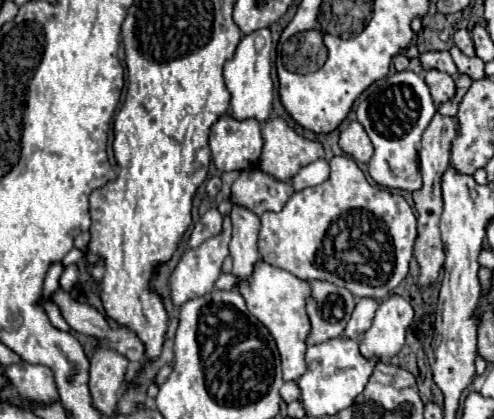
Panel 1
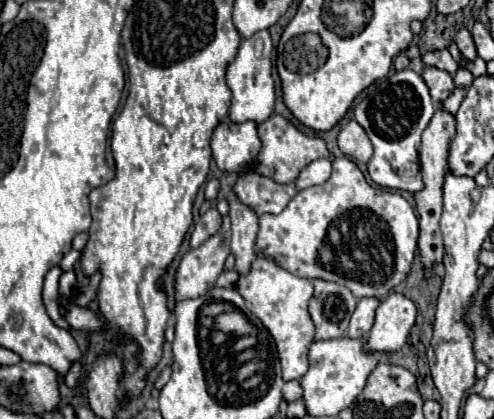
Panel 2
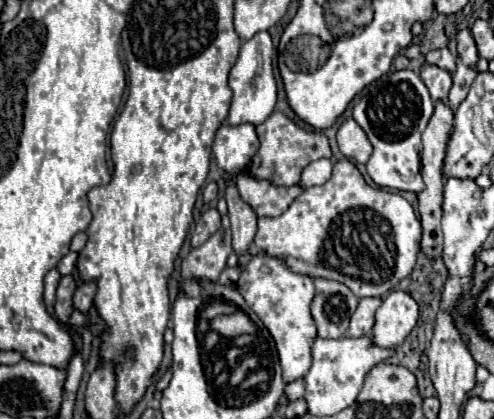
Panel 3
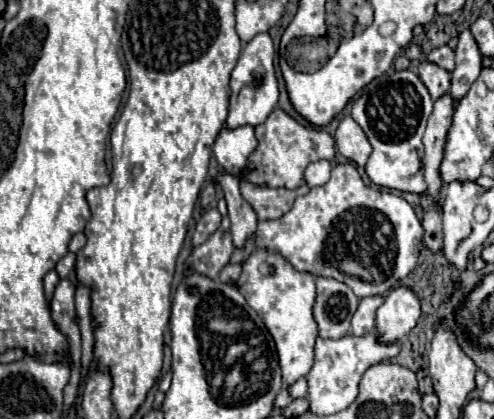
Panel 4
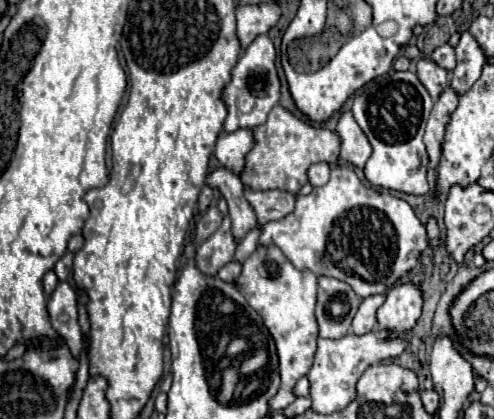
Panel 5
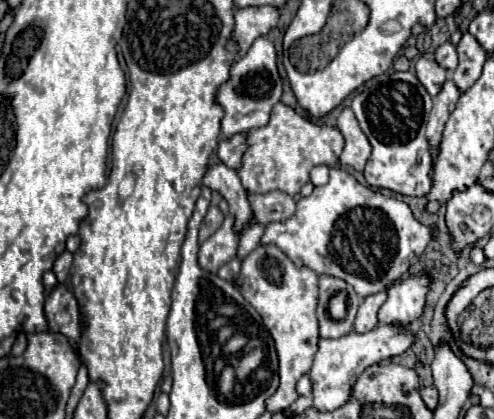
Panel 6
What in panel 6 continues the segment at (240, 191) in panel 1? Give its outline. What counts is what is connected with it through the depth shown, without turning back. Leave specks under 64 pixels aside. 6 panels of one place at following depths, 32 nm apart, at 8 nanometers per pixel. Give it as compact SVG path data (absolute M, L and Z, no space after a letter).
M278 190L268 194L248 194L248 202L252 204L256 222L260 224L286 220L296 210L296 200L290 194Z

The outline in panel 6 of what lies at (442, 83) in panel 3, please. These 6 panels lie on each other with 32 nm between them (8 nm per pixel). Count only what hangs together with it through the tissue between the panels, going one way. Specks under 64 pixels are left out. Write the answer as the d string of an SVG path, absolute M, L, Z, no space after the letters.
M420 56L416 60L416 76L422 82L422 86L430 92L430 96L436 96L448 78L448 72L444 68L440 68L434 60Z

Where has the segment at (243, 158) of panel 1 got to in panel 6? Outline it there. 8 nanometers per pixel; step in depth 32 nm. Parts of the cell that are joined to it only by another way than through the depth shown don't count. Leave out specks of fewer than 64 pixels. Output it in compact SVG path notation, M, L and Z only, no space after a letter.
M238 132L230 138L220 138L218 142L218 158L222 164L226 164L232 170L238 170L242 166L242 154L248 148L248 136L246 132Z

